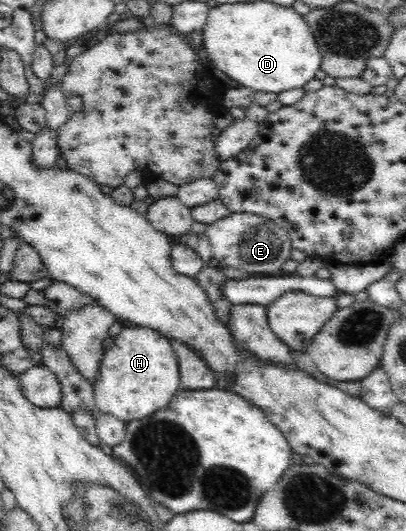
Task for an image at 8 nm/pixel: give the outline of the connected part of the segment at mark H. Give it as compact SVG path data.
M147 327L123 328L112 348L105 352L100 376L93 386L98 410L127 423L168 406L172 396L181 389L178 362L168 342L158 331Z

